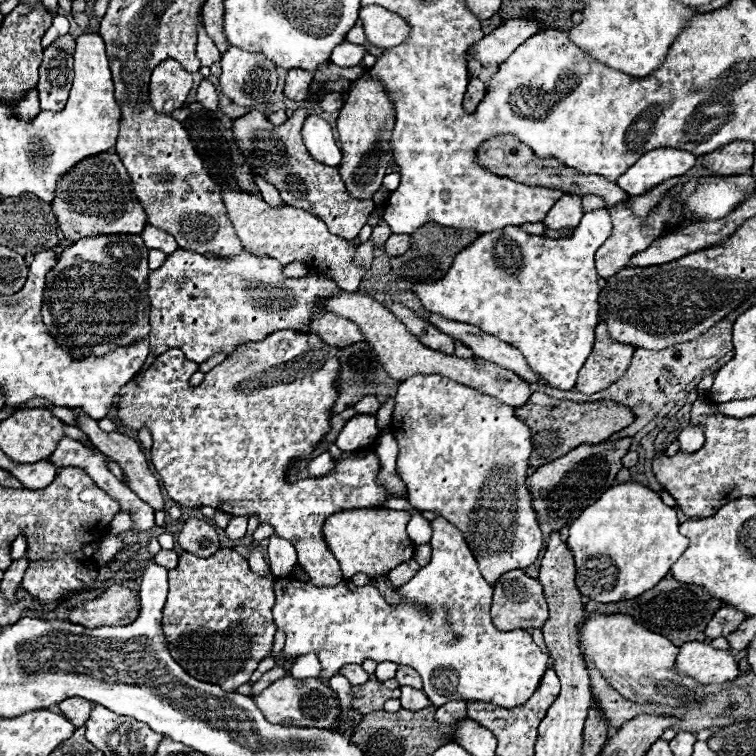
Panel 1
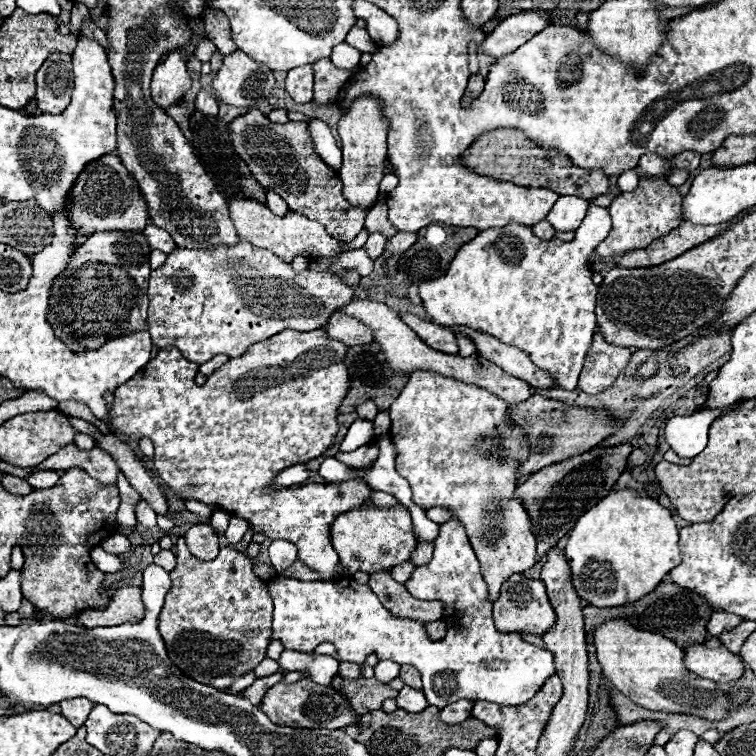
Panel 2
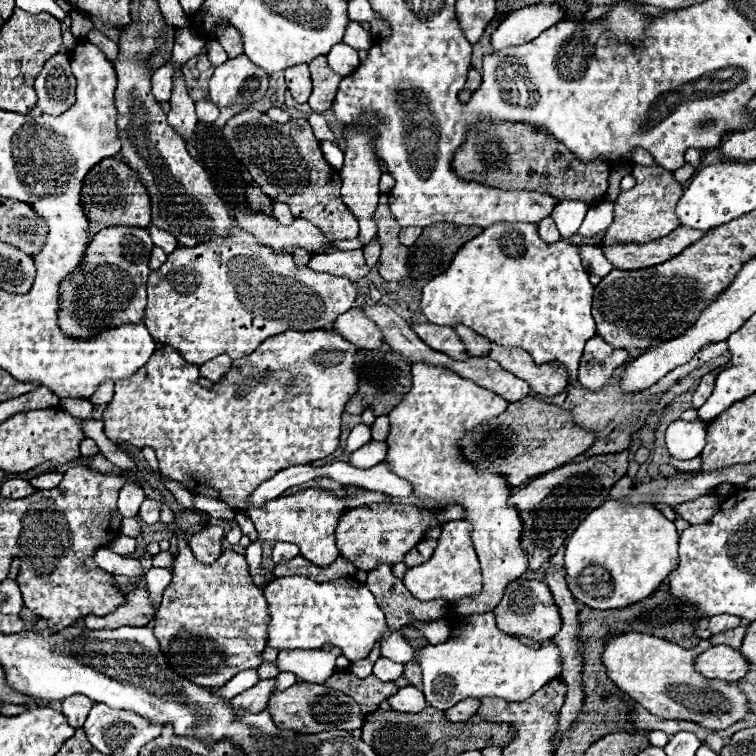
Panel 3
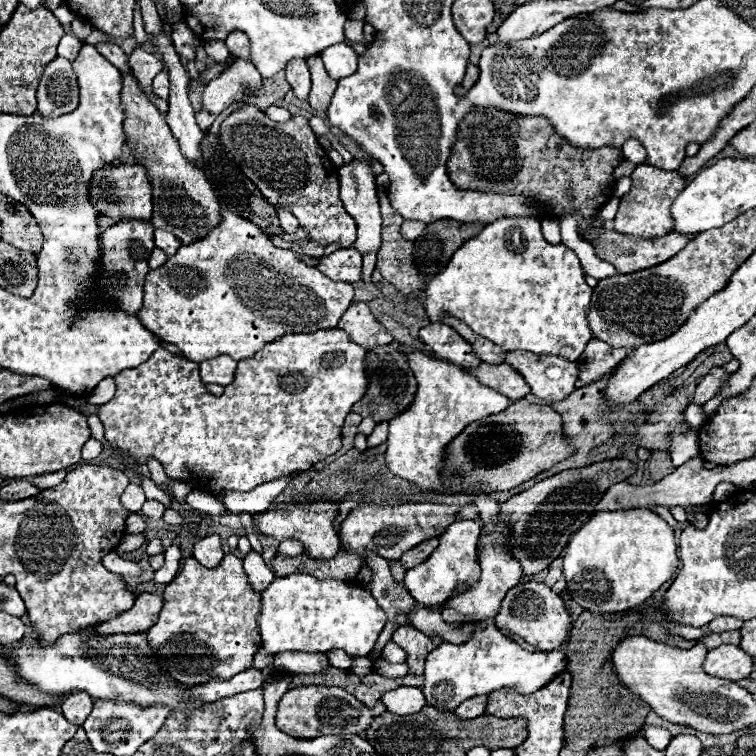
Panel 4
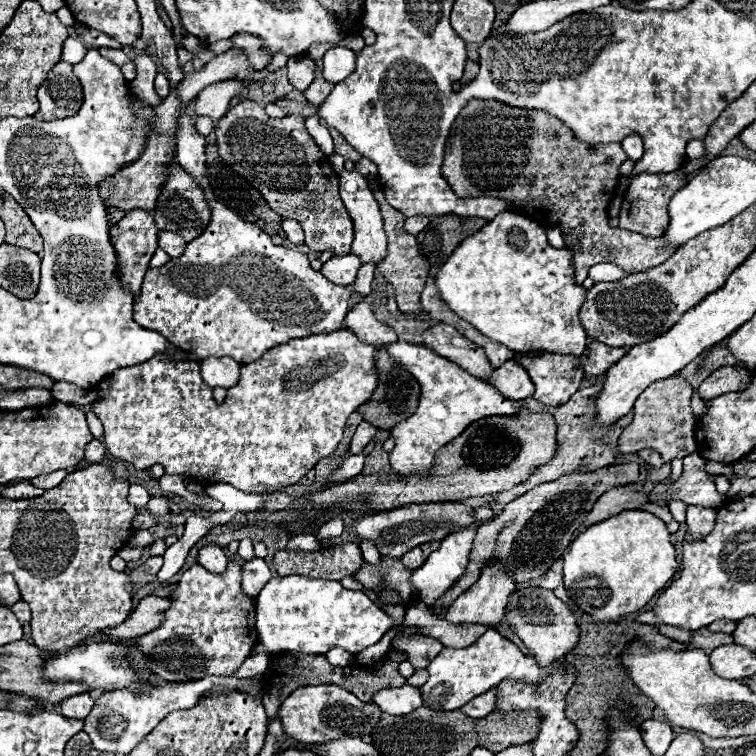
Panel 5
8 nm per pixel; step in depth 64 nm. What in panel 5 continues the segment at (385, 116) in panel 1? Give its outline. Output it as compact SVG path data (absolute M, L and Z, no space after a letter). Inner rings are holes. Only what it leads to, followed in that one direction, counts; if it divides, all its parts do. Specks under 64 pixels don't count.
M340 172L340 196L344 200L344 206L350 212L350 218L354 222L354 242L352 242L352 252L358 256L360 264L374 264L378 266L380 260L384 260L388 244L386 244L386 234L382 230L382 216L378 210L378 202L372 196L372 190L368 188L368 180L354 172Z

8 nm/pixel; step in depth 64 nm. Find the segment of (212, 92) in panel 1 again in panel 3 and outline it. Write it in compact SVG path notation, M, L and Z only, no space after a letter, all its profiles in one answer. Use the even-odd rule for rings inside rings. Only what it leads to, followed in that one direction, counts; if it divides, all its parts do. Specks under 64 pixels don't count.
M200 100L200 102L196 104L196 116L198 116L198 120L200 120L202 124L210 124L210 122L214 122L214 120L218 118L218 110L216 110L216 106L210 104L208 100Z

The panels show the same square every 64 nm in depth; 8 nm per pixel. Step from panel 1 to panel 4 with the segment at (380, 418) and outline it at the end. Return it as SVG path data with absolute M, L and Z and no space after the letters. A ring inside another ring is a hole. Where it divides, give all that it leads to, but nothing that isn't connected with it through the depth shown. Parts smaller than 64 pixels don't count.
M381 422L374 428L374 432L367 438L368 447L375 447L387 440L388 422Z

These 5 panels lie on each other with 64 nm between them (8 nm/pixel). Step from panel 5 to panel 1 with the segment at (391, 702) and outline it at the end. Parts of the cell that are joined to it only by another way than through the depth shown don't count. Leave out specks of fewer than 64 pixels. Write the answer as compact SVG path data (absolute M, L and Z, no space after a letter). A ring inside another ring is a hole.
M402 686L402 696L400 696L400 702L404 708L412 708L412 712L418 712L420 708L426 708L430 706L426 694L422 690L416 690L416 688L410 688L410 686Z

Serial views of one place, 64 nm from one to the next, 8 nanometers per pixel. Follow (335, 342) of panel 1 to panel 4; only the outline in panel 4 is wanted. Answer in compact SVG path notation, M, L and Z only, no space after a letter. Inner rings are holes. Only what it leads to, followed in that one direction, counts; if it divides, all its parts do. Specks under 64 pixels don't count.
M354 302L338 322L338 328L368 350L390 344L394 340L392 334L374 318L366 302Z

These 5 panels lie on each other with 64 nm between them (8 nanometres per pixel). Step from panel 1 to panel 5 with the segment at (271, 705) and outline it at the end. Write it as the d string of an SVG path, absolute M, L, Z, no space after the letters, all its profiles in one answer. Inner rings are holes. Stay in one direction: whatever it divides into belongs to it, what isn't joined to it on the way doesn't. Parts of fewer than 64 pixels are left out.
M320 684L320 686L304 686L294 690L280 706L278 710L282 718L284 732L294 738L300 744L326 744L344 736L368 736L372 734L372 728L380 722L380 708L372 702L358 700L352 692L332 686L332 684Z

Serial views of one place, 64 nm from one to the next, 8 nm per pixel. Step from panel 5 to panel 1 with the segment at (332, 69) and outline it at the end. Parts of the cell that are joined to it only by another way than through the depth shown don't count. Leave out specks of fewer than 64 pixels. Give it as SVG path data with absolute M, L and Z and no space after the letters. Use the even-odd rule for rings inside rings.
M344 42L344 44L338 44L332 52L332 58L330 62L334 62L336 66L342 66L342 68L348 68L348 66L358 66L364 58L366 50L362 46L356 46L356 44L350 44L350 42Z

